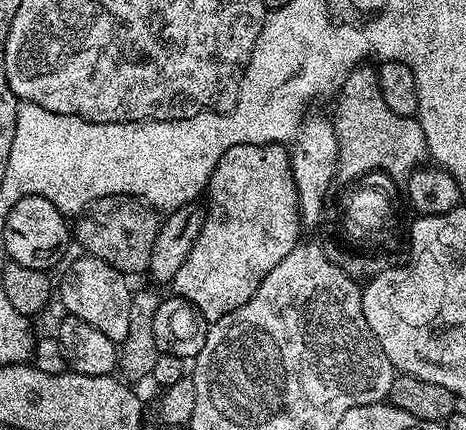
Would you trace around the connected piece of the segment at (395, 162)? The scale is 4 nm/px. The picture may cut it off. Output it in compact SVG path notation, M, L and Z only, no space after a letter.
M361 63L342 83L339 93L335 94L336 117L331 118L332 126L338 139L338 159L336 160L336 177L352 183L370 173L385 173L393 179L407 179L415 169L421 168L428 157L426 135L416 117L394 115L390 107L386 107L386 99L382 99L382 91L378 87L378 75L371 64Z

